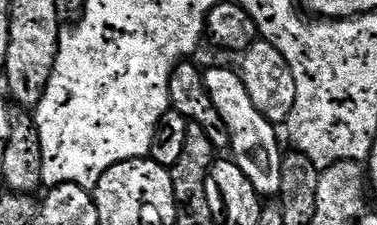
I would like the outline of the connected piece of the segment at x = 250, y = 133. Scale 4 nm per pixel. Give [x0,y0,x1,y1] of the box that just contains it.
[205,69,284,199]

